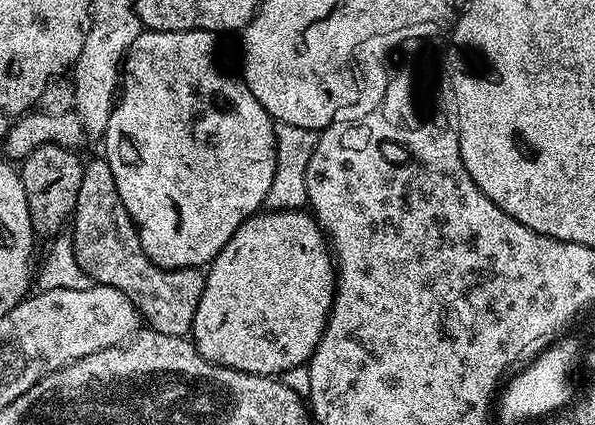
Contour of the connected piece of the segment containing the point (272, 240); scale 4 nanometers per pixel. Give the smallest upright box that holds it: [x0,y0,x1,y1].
[193,210,336,377]

